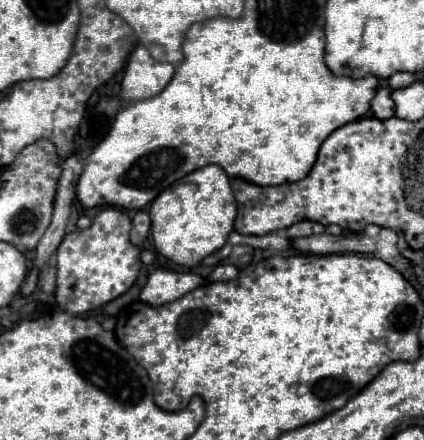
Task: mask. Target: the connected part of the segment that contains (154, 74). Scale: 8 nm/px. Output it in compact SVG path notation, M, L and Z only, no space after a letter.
M138 45L130 53L128 63L124 67L122 99L136 101L154 97L158 95L158 91L162 91L162 87L166 87L172 75L174 75L174 65L152 59L148 49Z

